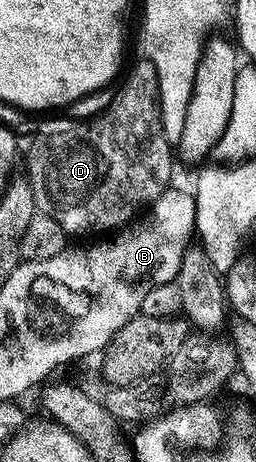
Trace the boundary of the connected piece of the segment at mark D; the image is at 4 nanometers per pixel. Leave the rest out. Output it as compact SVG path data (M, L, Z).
M136 61L127 71L126 78L125 73L121 78L122 86L115 91L114 98L95 117L87 121L50 121L35 135L30 145L28 176L37 212L52 215L67 235L121 230L129 226L144 207L153 205L164 190L171 188L170 176L174 173L176 157L172 152L171 138L162 126L158 76L150 61Z

